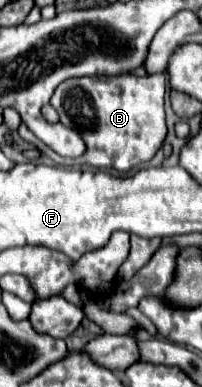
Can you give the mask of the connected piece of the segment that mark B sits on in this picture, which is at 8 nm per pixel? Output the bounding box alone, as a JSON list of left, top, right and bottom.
[19,74,167,172]

